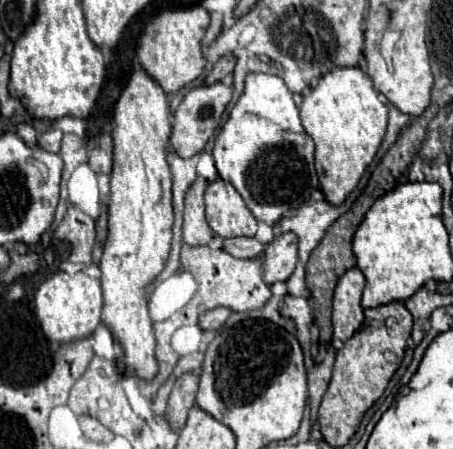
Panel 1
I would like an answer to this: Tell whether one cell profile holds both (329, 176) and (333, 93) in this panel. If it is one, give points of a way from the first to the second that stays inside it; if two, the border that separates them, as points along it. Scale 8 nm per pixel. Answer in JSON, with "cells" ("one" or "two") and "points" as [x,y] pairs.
{"cells":"one","points":[[334,158],[328,101]]}

